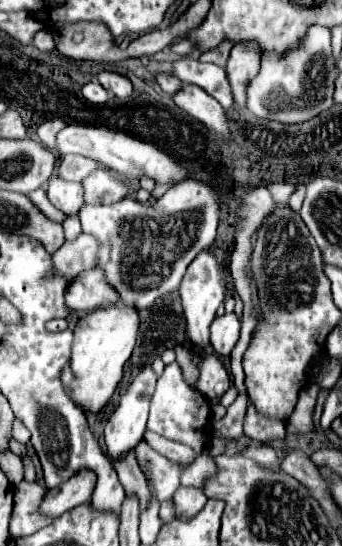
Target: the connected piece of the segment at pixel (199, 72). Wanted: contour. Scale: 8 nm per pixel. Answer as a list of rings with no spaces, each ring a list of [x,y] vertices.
[[[181,58],[173,62],[173,76],[177,76],[185,84],[195,84],[203,88],[209,96],[213,96],[225,110],[233,106],[233,96],[231,88],[225,78],[225,68],[215,66],[215,64],[203,64],[199,60],[189,60]]]

